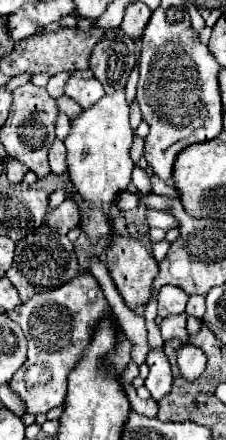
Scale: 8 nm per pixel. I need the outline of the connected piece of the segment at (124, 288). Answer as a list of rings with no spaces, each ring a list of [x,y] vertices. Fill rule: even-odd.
[[[114,236],[112,246],[108,248],[108,254],[106,254],[106,266],[108,266],[108,272],[110,272],[118,292],[122,294],[122,298],[130,310],[136,312],[140,306],[148,304],[148,300],[152,298],[152,282],[158,274],[158,262],[152,258],[152,254],[146,252],[146,248],[136,238]]]

